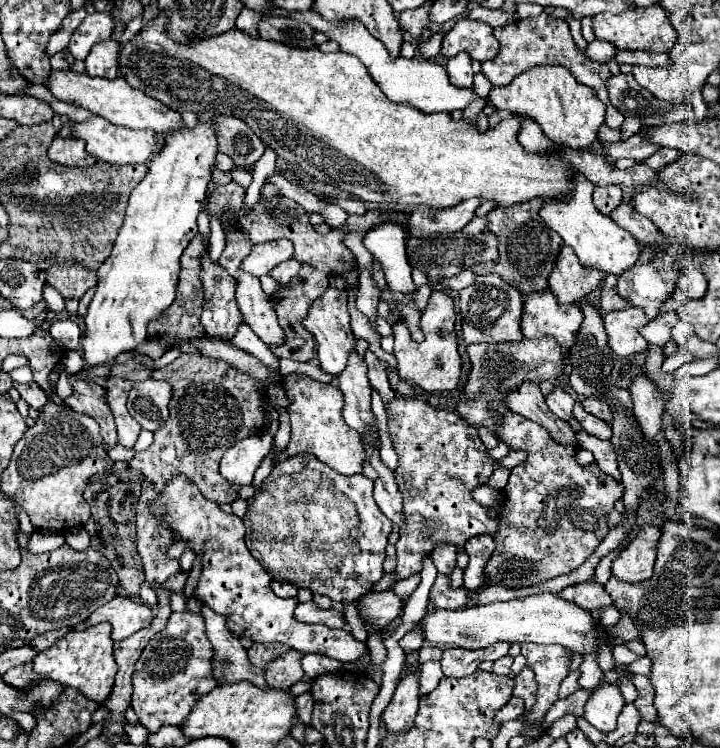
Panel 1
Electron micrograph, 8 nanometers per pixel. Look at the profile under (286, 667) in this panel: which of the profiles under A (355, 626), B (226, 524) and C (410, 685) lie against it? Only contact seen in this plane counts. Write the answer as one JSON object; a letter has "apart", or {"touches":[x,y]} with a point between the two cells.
{"A":"apart","B":{"touches":[296,649]},"C":"apart"}

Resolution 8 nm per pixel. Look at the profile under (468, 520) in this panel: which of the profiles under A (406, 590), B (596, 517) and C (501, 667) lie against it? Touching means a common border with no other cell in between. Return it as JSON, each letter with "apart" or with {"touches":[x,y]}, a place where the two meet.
{"A":{"touches":[409,576]},"B":{"touches":[500,526]},"C":"apart"}

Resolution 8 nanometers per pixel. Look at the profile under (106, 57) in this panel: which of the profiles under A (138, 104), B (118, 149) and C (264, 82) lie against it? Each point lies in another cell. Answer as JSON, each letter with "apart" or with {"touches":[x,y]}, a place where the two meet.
{"A":{"touches":[100,76]},"B":"apart","C":{"touches":[117,60]}}

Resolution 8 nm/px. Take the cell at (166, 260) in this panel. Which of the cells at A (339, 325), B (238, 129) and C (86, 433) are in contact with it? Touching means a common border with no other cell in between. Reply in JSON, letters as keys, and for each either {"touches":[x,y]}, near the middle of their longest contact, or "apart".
{"A":"apart","B":{"touches":[215,135]},"C":"apart"}

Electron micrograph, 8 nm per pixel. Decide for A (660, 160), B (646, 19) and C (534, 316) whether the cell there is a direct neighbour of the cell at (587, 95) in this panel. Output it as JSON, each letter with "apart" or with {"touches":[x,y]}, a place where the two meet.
{"A":"apart","B":"apart","C":"apart"}

